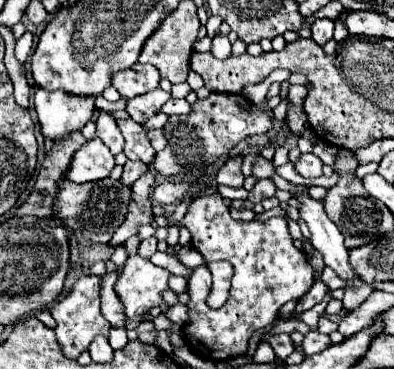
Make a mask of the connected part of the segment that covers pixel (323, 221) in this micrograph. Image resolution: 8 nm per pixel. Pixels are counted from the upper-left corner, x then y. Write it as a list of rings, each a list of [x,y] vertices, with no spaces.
[[[301,192],[293,194],[301,202],[299,214],[307,222],[311,230],[311,242],[315,250],[323,256],[325,266],[333,268],[337,276],[347,282],[347,280],[357,280],[357,272],[349,264],[349,250],[343,244],[343,234],[339,228],[327,218],[323,210],[323,202],[313,200],[311,196],[305,196]]]

